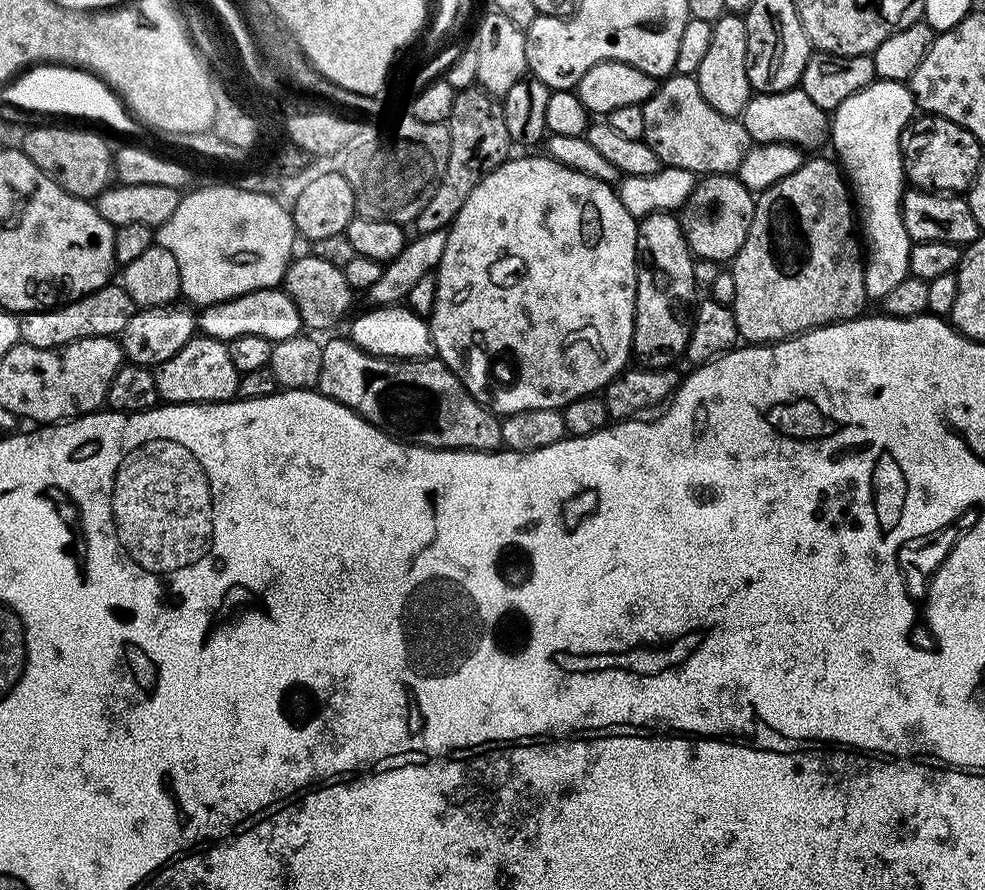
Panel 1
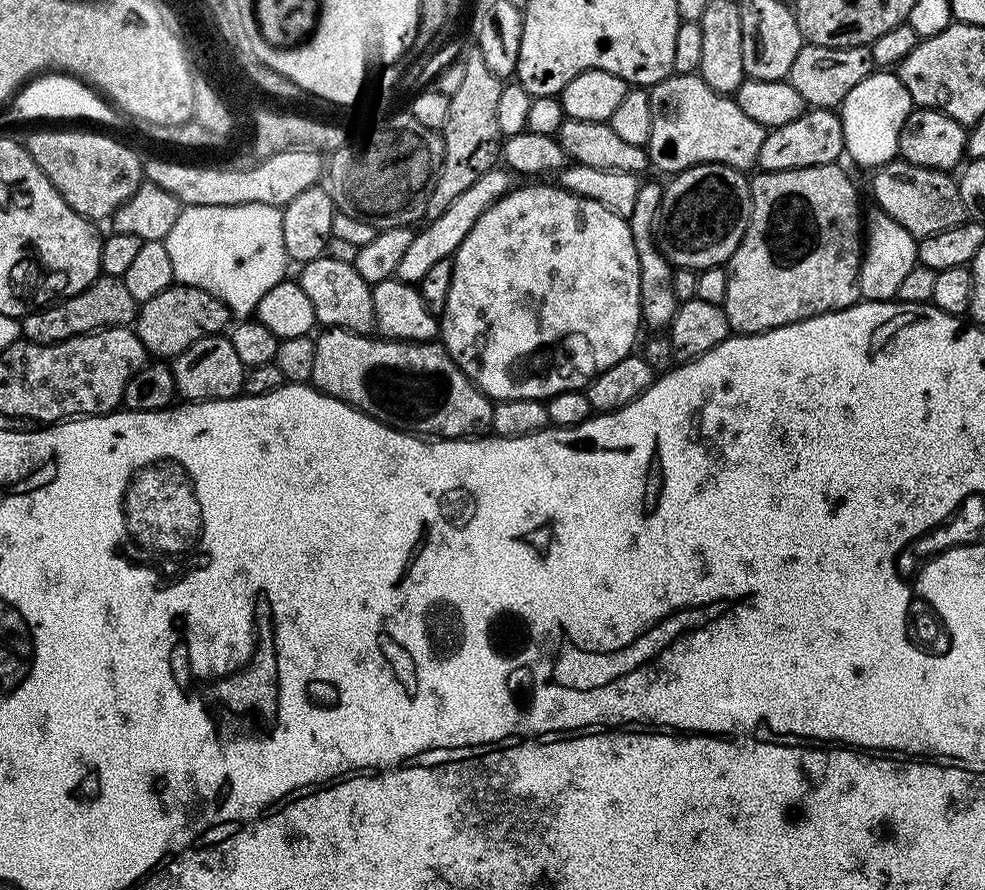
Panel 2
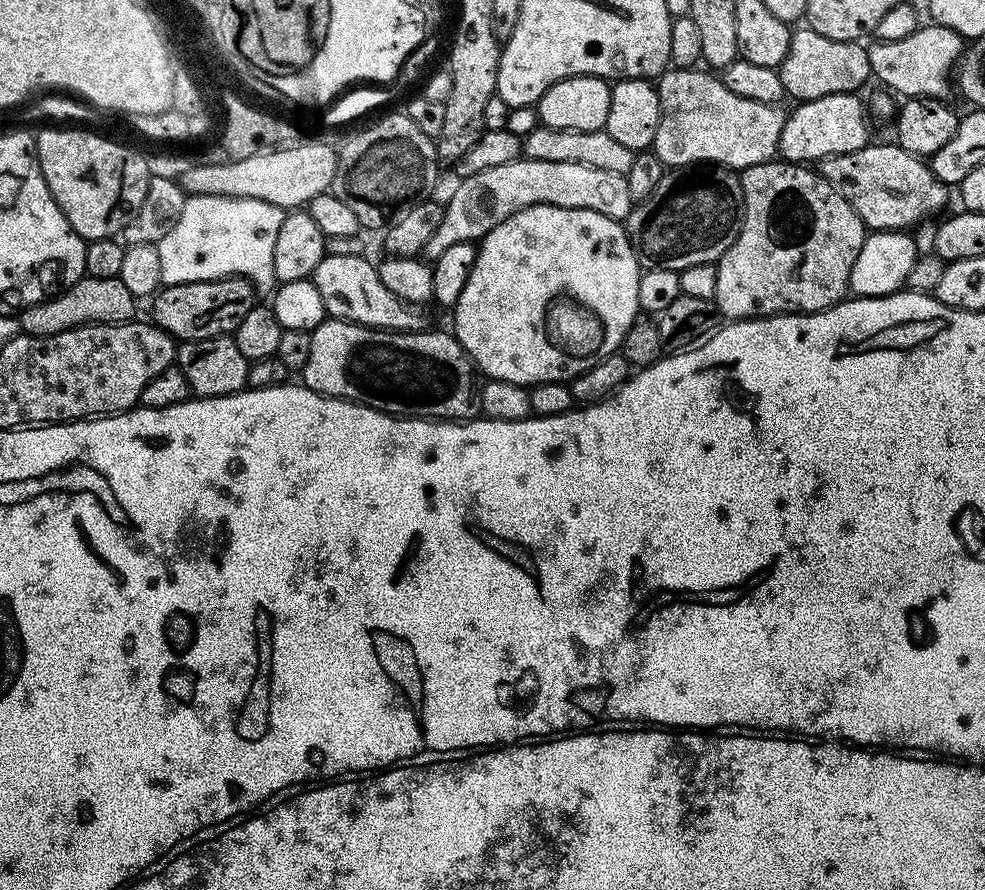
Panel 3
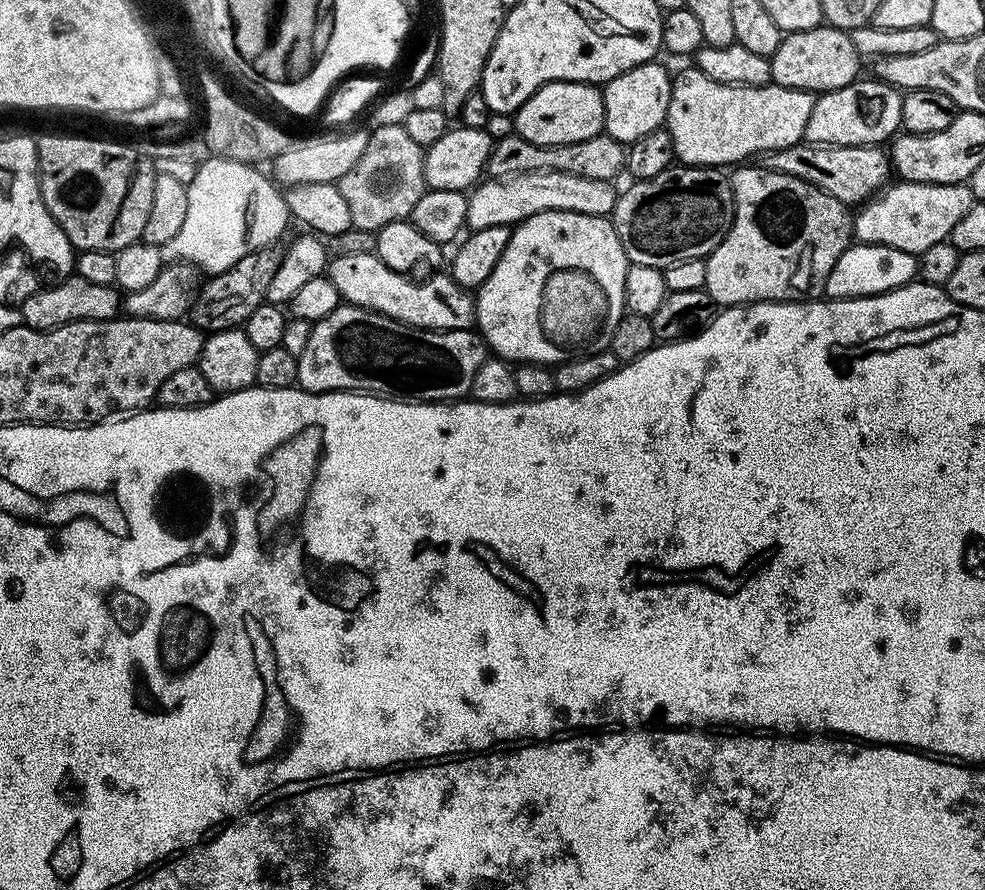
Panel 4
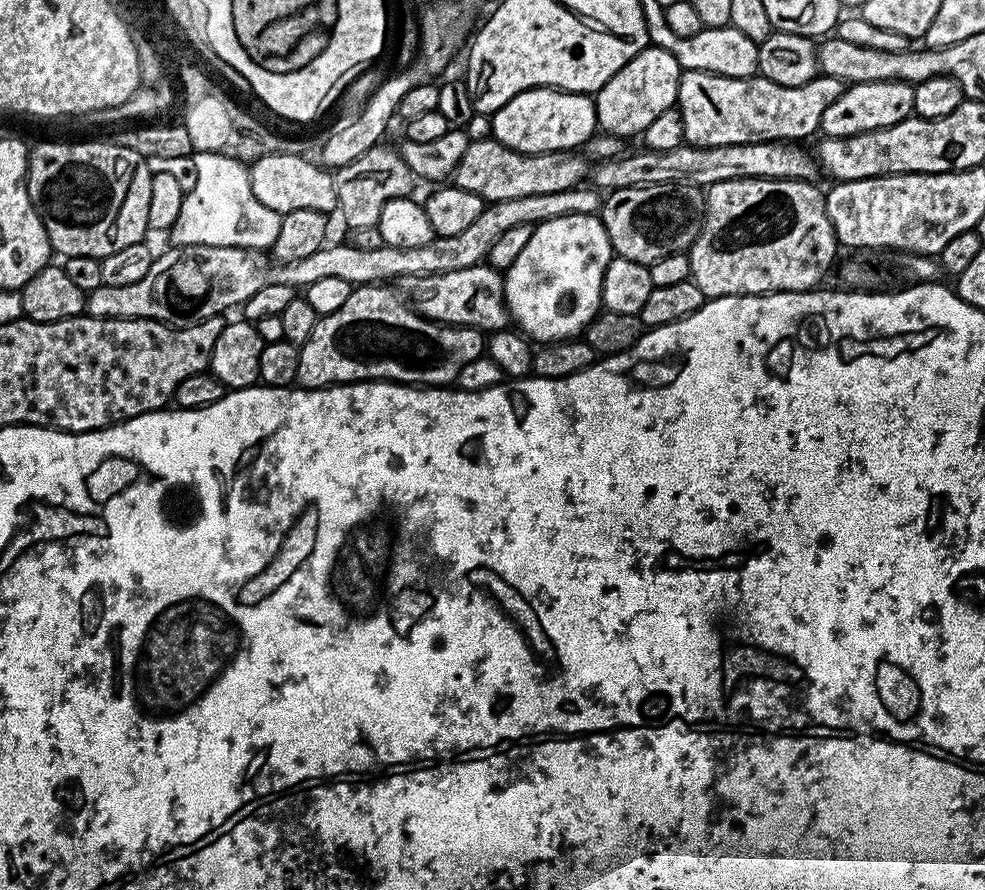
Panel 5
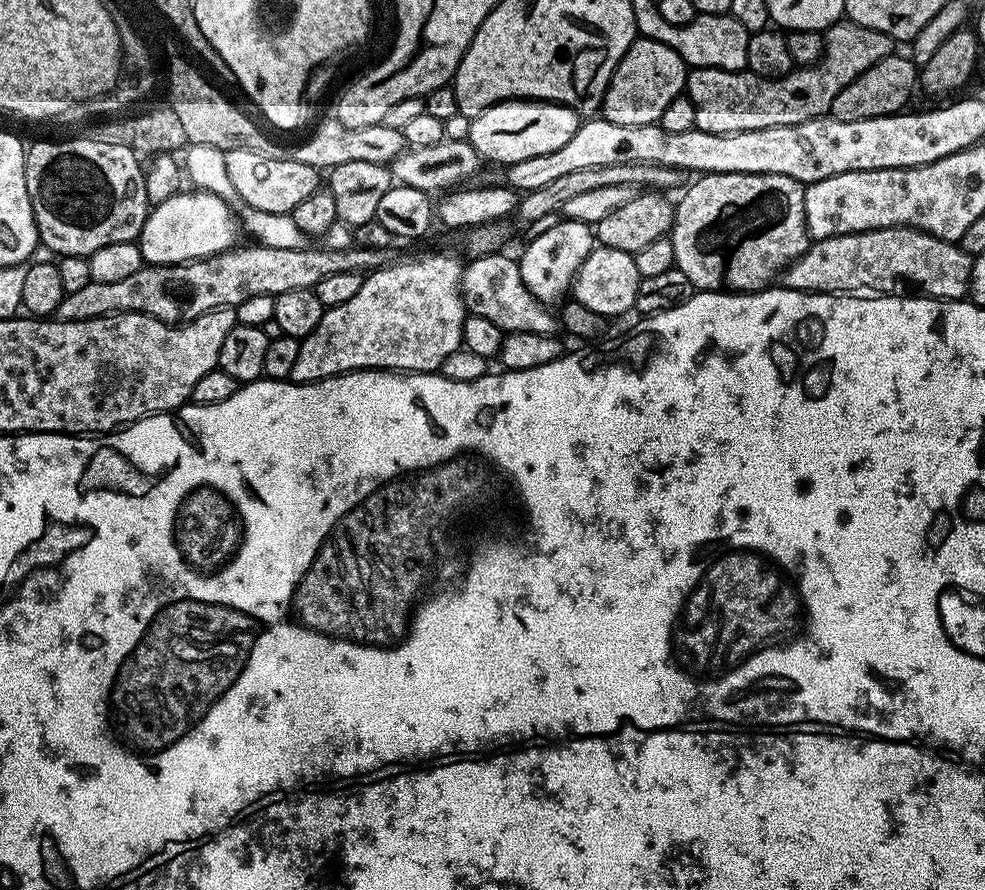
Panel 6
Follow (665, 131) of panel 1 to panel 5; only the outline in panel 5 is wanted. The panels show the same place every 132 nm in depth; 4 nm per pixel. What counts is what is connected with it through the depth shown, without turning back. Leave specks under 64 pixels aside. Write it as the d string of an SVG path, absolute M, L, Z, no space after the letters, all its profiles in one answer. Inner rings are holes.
M685 71L680 77L676 104L682 114L685 141L699 148L753 144L763 140L804 142L802 140L807 136L820 132L822 114L826 111L826 106L837 100L845 87L838 78L830 78L823 74L817 74L810 82L806 82L806 86L778 86L778 82L770 82L759 74L750 78L726 78L709 72Z

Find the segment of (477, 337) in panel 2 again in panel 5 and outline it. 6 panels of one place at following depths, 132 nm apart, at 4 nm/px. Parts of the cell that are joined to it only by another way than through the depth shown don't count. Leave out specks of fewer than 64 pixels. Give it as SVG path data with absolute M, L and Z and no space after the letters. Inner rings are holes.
M570 214L535 225L530 242L503 273L504 301L511 323L529 341L540 344L579 337L602 311L602 282L613 258L599 215Z

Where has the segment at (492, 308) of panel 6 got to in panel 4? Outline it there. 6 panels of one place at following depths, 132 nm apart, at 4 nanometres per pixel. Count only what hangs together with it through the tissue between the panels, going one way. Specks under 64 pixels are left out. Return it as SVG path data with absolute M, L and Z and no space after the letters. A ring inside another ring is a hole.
M375 252L333 255L328 261L326 275L330 282L334 282L343 303L377 312L391 320L408 324L411 328L428 328L431 332L452 332L456 328L471 329L476 319L476 302L473 293L469 289L458 286L458 282L454 282L451 275L437 274L426 280L413 280L411 276L403 276L390 270L390 266L386 266L386 262L382 262L382 258L378 258Z

